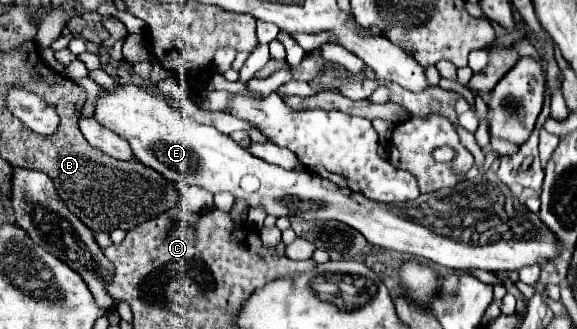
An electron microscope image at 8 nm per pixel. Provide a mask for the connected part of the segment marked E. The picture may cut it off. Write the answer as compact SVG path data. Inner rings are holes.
M129 83L121 85L117 89L109 89L107 95L99 97L95 119L103 125L107 125L111 131L121 135L129 141L133 155L147 167L153 167L163 177L171 181L187 181L187 185L197 185L213 195L217 193L231 193L235 199L247 201L247 207L261 205L267 215L297 215L303 219L335 219L341 221L353 229L357 229L371 245L379 245L385 249L395 249L401 253L411 253L417 259L433 261L437 265L445 265L449 269L485 269L491 273L497 271L519 271L527 265L541 265L551 259L555 259L561 251L559 239L555 239L555 233L539 219L539 213L531 213L511 191L505 183L501 183L495 175L495 171L479 173L473 181L461 181L459 187L451 189L439 189L427 195L421 195L419 199L397 203L397 205L383 205L365 199L363 195L355 195L347 189L337 187L335 183L311 173L311 171L285 171L283 167L271 165L255 155L251 155L247 149L237 145L229 135L219 133L215 127L201 125L173 107L169 107L163 99L153 97L145 93L141 87Z

